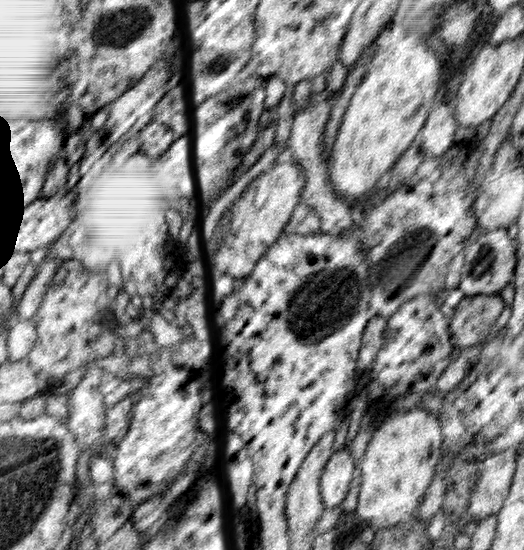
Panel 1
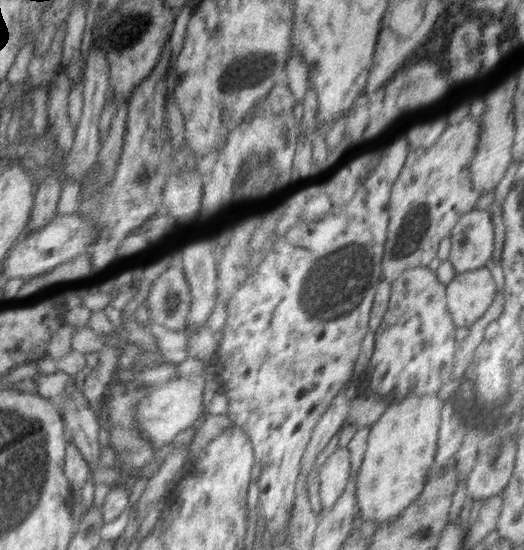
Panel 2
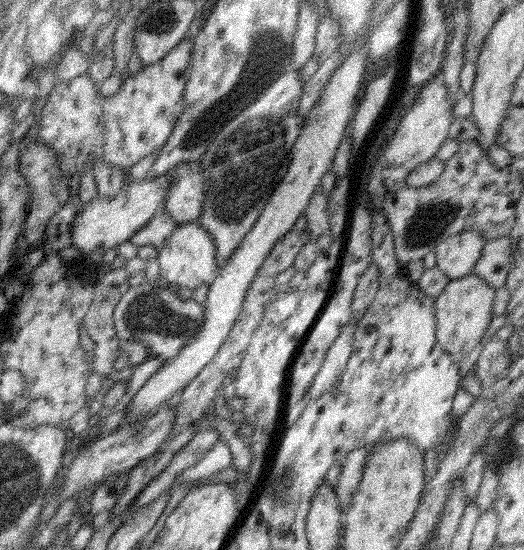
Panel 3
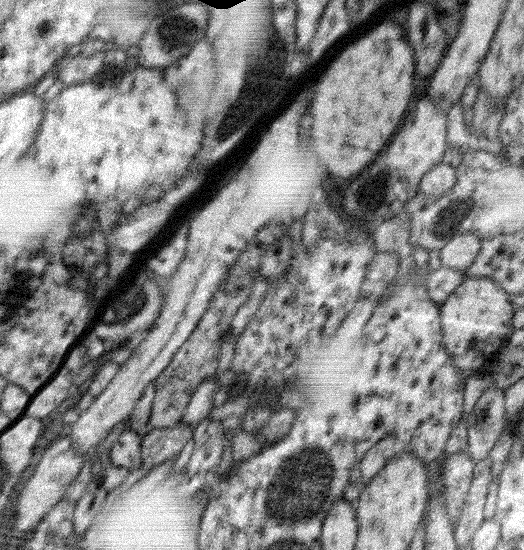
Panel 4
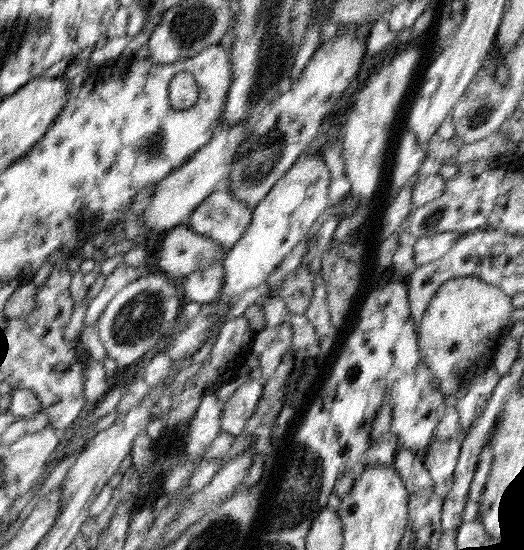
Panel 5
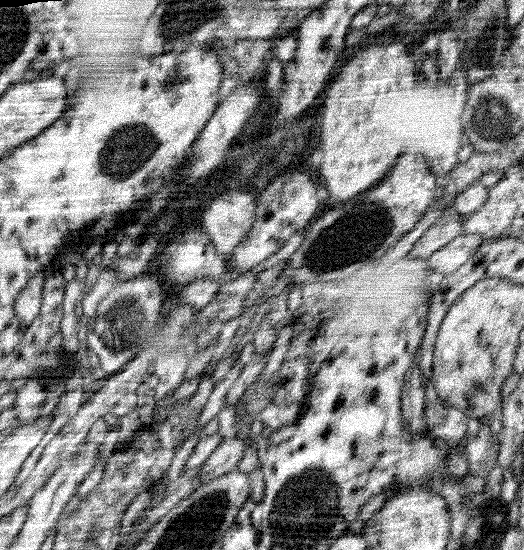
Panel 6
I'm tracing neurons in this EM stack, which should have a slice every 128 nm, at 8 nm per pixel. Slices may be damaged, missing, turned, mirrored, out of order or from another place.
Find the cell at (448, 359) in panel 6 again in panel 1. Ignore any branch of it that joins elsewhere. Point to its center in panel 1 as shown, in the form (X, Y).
(475, 316)

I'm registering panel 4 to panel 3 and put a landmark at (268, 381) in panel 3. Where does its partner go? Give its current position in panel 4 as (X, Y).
(242, 366)

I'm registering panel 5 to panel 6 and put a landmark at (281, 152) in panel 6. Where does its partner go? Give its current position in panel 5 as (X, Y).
(299, 153)

